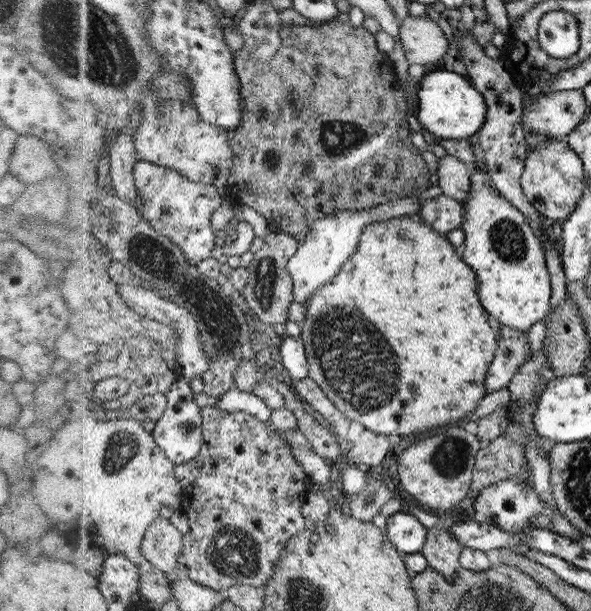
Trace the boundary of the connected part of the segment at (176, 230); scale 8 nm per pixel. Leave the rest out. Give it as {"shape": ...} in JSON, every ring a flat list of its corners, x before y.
{"shape":[[140,160,136,164,135,176,138,190,145,202,145,207,140,210,144,218,158,231,164,232,178,243,194,266,212,257,212,251,217,246,214,212,226,204,225,197,218,193,217,187,209,183,190,181,190,178,177,169,146,160]]}

